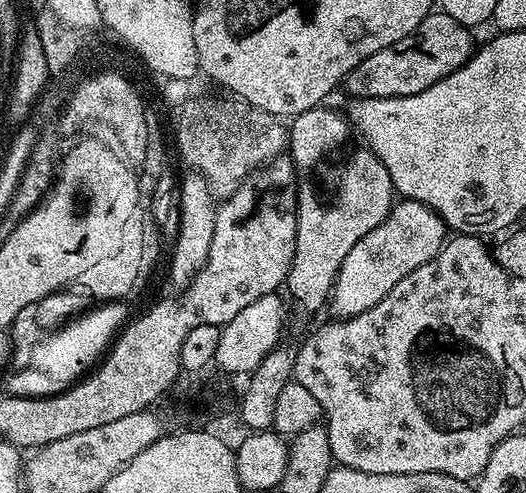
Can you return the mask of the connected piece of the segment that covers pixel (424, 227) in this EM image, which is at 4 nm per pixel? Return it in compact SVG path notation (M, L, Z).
M397 199L387 218L374 226L374 230L370 230L370 234L366 234L366 238L362 238L362 242L350 250L350 254L346 254L336 280L332 283L331 315L349 320L362 314L362 310L370 310L370 306L378 306L378 302L382 302L382 298L386 298L386 294L394 290L402 278L406 278L406 274L430 263L445 243L444 219L438 213L422 202Z

